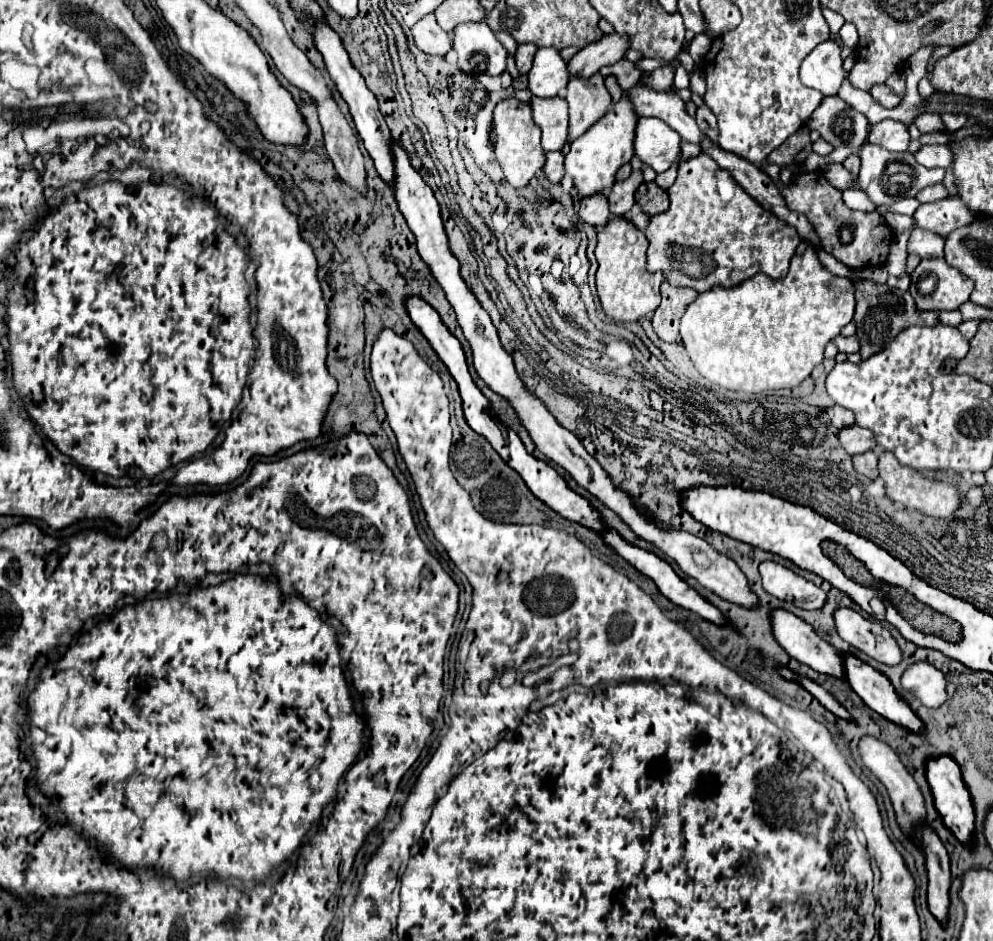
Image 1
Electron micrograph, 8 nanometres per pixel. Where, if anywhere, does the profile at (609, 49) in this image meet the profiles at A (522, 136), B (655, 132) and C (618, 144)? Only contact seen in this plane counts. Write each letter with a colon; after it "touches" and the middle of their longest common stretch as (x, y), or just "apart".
A: apart
B: apart
C: apart

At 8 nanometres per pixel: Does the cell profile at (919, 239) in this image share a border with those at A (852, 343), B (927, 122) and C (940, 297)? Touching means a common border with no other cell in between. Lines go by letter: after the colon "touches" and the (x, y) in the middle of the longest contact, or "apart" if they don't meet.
A: apart
B: apart
C: touches (931, 258)

